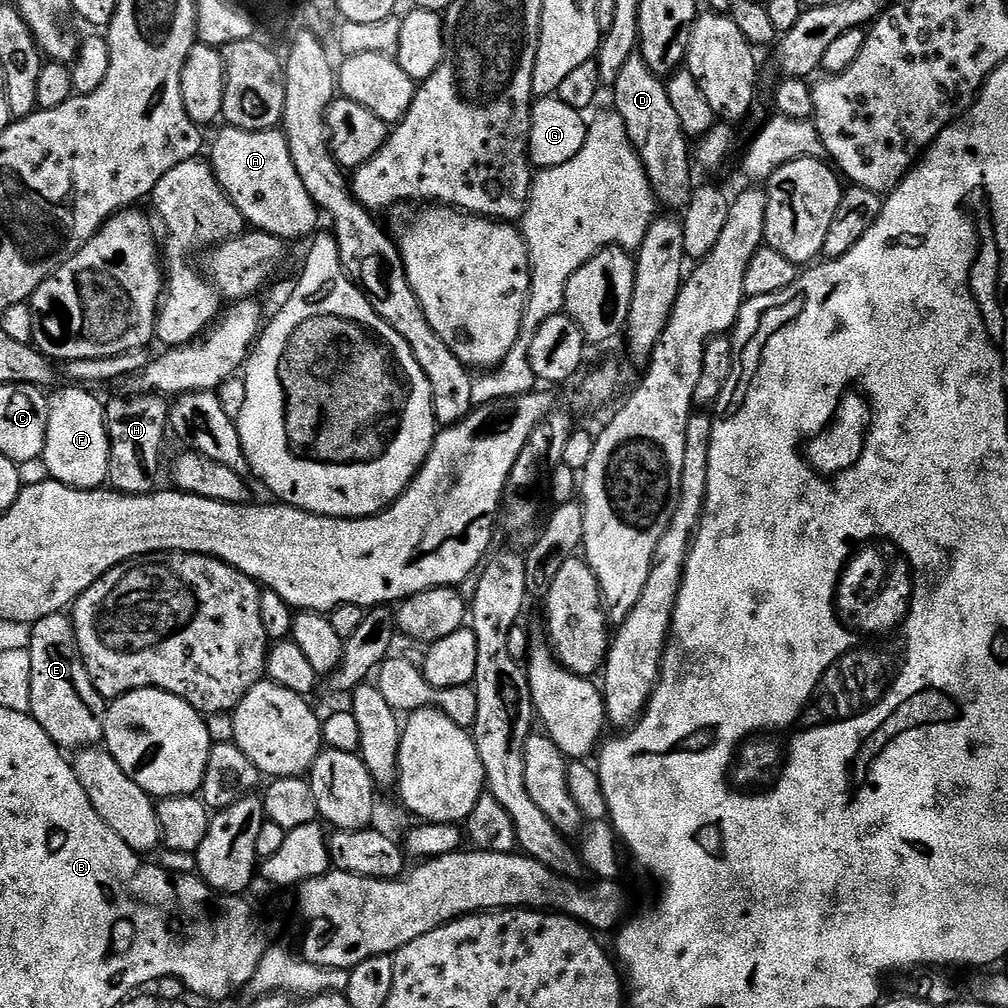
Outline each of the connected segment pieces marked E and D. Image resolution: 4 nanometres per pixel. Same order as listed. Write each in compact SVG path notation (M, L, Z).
M67 615L47 616L31 625L30 715L50 734L62 750L79 750L99 745L104 739L105 697L94 690L94 682L76 649L76 635Z
M639 54L631 56L622 66L622 71L618 73L615 84L611 85L610 92L616 95L616 104L614 110L620 116L620 121L626 126L626 134L630 138L630 142L634 146L634 150L638 154L638 158L642 162L642 166L648 175L648 181L652 187L652 192L656 195L657 201L661 205L664 204L665 209L683 210L688 207L690 198L692 197L692 189L694 181L692 181L692 164L694 168L694 156L688 153L689 137L685 136L682 130L682 122L678 122L678 114L674 111L674 106L670 102L670 94L668 93L668 85L661 77L654 74L654 70L650 70L650 66L646 66L646 62Z

